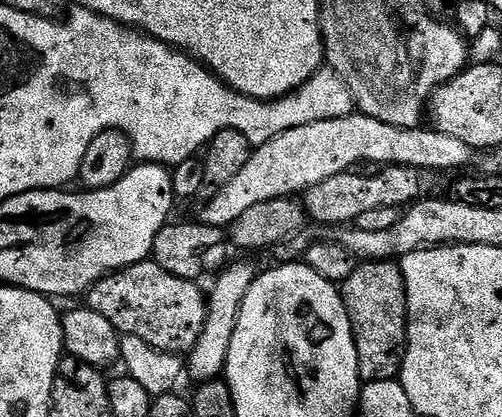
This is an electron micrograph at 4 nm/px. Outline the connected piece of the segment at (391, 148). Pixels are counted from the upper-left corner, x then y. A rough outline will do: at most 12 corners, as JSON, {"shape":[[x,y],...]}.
{"shape":[[353,113],[253,150],[199,222],[227,229],[360,163],[450,171],[458,137]]}

